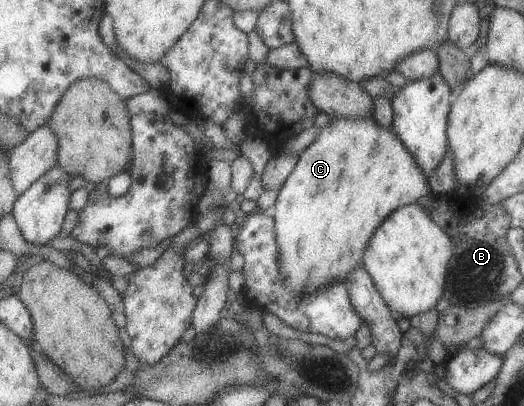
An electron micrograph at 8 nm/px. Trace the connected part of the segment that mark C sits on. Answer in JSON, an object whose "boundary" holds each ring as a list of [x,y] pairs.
{"boundary":[[[372,116],[351,117],[350,119],[347,117],[333,117],[327,126],[323,126],[320,129],[321,130],[317,132],[317,136],[315,136],[315,140],[297,156],[293,171],[287,176],[286,182],[281,186],[279,192],[277,192],[277,199],[272,205],[275,209],[275,212],[273,212],[274,234],[280,255],[280,273],[282,274],[284,285],[296,295],[296,298],[301,293],[310,293],[315,289],[319,289],[321,285],[326,285],[331,281],[344,282],[344,277],[354,267],[361,265],[361,258],[365,246],[371,234],[379,227],[379,224],[396,209],[410,203],[415,203],[418,199],[425,197],[430,192],[424,173],[421,172],[417,162],[399,141],[398,136],[394,134],[392,128],[387,129],[377,125]]]}

